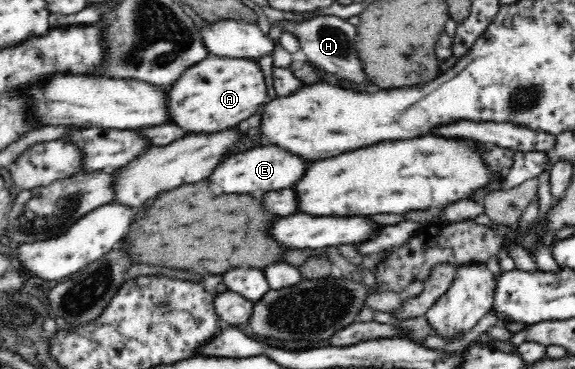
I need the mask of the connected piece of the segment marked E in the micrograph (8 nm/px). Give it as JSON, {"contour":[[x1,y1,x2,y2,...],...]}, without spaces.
{"contour":[[275,145,269,147,257,147,239,155,231,155,223,159,217,167,217,171,209,177,213,185,221,187,223,193,253,193,253,191,279,191,289,189,299,181,307,171,307,165,301,157,283,151]]}

